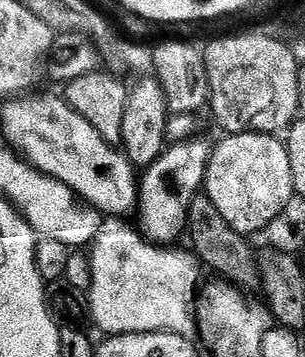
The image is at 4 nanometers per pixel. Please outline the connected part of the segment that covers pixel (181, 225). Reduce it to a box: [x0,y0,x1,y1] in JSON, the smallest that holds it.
[138,141,202,245]

